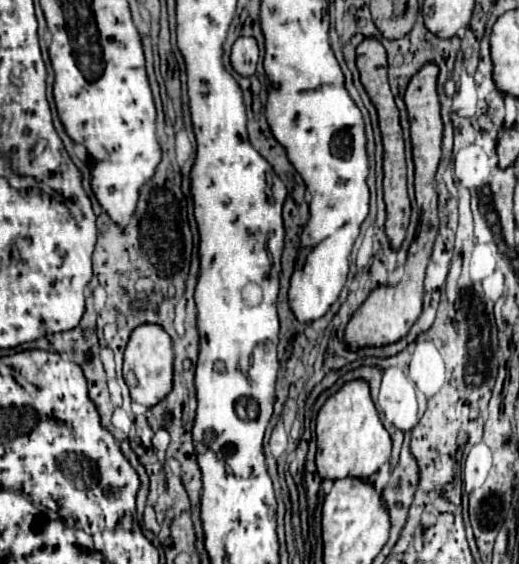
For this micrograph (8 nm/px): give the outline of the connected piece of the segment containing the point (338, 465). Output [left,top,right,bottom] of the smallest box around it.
[316,380,392,480]

